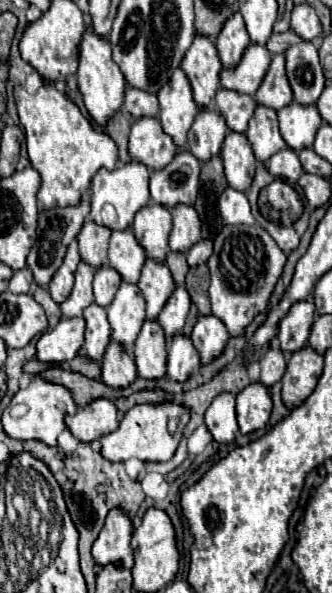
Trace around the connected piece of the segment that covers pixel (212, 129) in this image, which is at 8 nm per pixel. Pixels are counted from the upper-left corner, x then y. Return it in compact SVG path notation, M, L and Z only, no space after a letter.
M203 108L199 110L195 124L189 130L189 152L193 152L193 156L197 156L199 162L207 162L209 158L219 154L225 136L227 128L225 120L221 120L221 114L213 108Z

